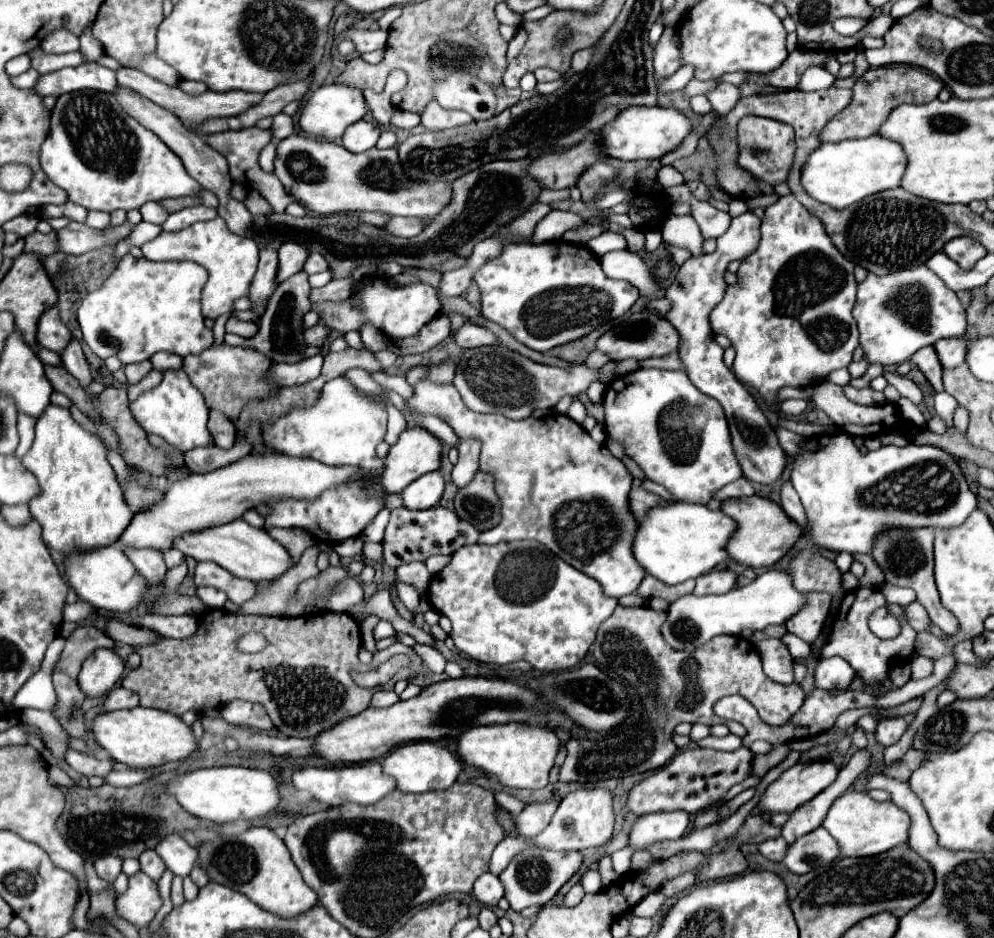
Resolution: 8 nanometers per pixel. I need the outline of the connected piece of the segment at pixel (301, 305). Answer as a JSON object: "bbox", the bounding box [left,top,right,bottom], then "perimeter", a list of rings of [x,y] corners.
{"bbox":[224,270,312,364],"perimeter":[[[302,270],[288,280],[284,280],[278,290],[274,292],[272,300],[268,302],[268,308],[258,324],[258,334],[254,338],[240,338],[234,334],[224,336],[224,342],[230,346],[250,346],[256,348],[258,352],[264,352],[270,356],[274,362],[286,362],[286,364],[296,364],[302,362],[304,352],[306,352],[306,342],[304,342],[304,314],[312,308],[310,302],[310,284],[308,284],[308,274]]]}

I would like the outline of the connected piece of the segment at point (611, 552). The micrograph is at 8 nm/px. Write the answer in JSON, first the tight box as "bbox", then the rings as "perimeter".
{"bbox":[406,378,646,598],"perimeter":[[[426,378],[414,384],[414,394],[406,400],[406,408],[414,414],[438,416],[446,424],[450,424],[458,436],[480,440],[480,470],[490,472],[496,478],[496,494],[502,502],[502,520],[496,528],[482,532],[478,544],[492,546],[500,540],[512,542],[530,538],[544,544],[566,564],[598,580],[608,596],[620,598],[636,592],[646,574],[632,554],[632,542],[638,532],[638,520],[632,516],[628,502],[632,476],[622,460],[612,456],[606,444],[594,442],[578,422],[564,414],[548,414],[540,420],[508,420],[500,414],[472,412],[464,406],[458,390],[452,384],[434,384]]]}

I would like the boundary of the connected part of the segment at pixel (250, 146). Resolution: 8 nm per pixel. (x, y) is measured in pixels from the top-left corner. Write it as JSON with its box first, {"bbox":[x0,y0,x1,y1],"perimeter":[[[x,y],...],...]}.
{"bbox":[206,126,296,212],"perimeter":[[[256,126],[244,128],[244,130],[234,130],[234,132],[230,130],[230,132],[220,132],[220,134],[210,134],[210,136],[206,136],[206,142],[228,160],[232,180],[244,184],[246,190],[256,190],[260,196],[264,196],[264,198],[268,200],[268,204],[274,208],[274,212],[284,212],[286,206],[296,200],[294,196],[286,194],[282,182],[278,180],[278,176],[276,176],[274,172],[264,172],[264,170],[260,168],[260,164],[256,162],[260,150],[262,150],[268,142],[272,142],[272,136],[270,136],[268,130],[260,130],[260,128],[256,128]]]}

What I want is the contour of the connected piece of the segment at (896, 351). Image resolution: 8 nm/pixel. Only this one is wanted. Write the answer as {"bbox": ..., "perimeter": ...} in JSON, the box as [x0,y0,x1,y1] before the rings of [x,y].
{"bbox":[854,266,966,366],"perimeter":[[[926,266],[898,270],[888,276],[868,274],[858,286],[854,318],[860,328],[864,354],[870,362],[880,362],[884,366],[902,364],[914,352],[936,344],[940,338],[966,338],[966,312],[958,296]]]}

